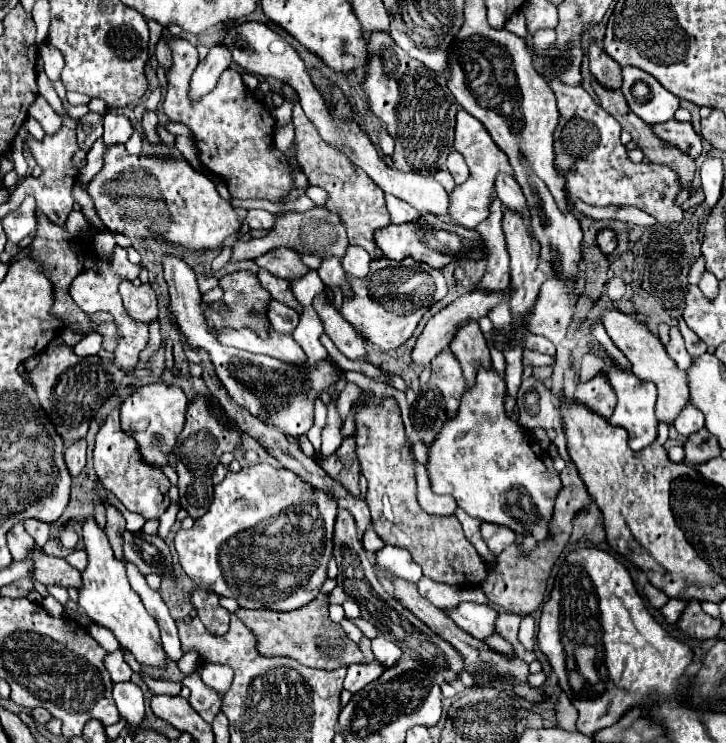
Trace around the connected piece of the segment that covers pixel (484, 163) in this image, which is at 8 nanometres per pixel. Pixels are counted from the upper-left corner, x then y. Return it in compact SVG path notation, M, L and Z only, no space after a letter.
M459 109L457 113L457 127L455 127L455 149L465 157L469 165L469 179L463 185L457 185L449 195L449 217L455 225L475 229L483 219L487 219L487 207L493 199L493 185L495 175L499 171L509 171L511 167L507 163L507 157L499 147L493 143L487 129L477 121L473 115L469 115L465 109Z

